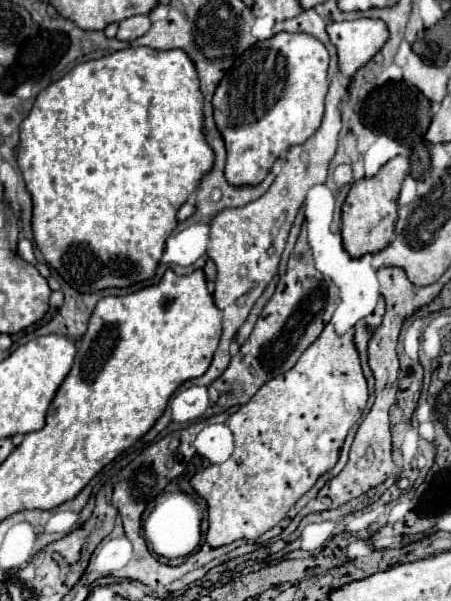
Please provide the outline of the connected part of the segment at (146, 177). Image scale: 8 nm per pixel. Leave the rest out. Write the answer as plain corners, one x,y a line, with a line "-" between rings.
148,46
116,50
98,60
90,60
72,68
64,78
52,82
44,88
30,110
30,114
20,124
20,146
18,146
18,166
22,170
26,190
32,196
32,232
34,242
46,262
80,294
92,294
106,288
128,288
132,284
146,282
154,278
160,258
164,254
164,246
172,230
178,226
176,212
188,200
188,196
198,186
200,178
210,172
214,164
214,154
206,144
202,134
202,92
198,90
198,74
196,66
184,50
154,50

